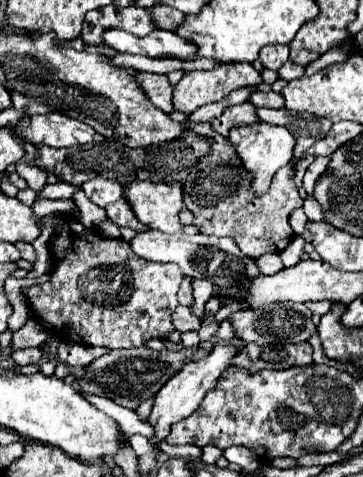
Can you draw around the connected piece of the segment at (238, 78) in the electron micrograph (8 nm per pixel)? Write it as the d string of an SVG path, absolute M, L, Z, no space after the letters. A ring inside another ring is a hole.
M225 64L213 70L187 72L173 88L173 106L191 114L199 106L223 100L229 92L243 86L259 86L261 74L251 64Z

